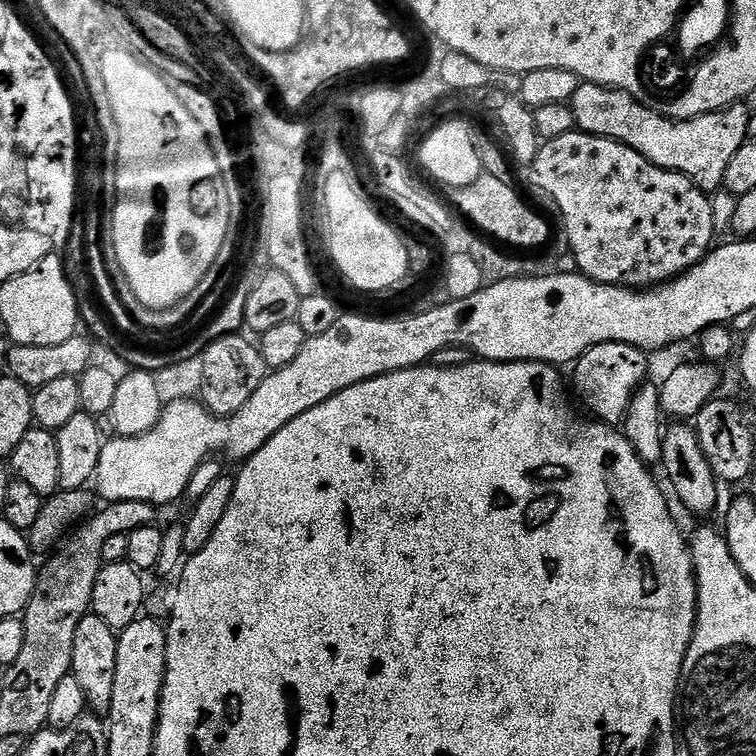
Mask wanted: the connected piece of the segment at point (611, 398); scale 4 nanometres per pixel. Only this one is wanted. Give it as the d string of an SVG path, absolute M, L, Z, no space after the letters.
M609 342L594 346L575 361L571 369L573 370L572 380L570 376L571 387L572 384L576 387L581 402L592 411L589 413L595 419L616 426L627 416L628 407L637 390L649 379L648 364L644 361L644 356L646 356L645 349L636 348L633 344Z

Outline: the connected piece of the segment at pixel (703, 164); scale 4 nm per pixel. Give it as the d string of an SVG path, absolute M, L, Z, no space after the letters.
M581 83L570 102L579 131L588 132L591 136L605 136L607 140L617 140L630 146L659 168L689 176L703 192L709 194L723 185L730 158L734 158L748 140L747 126L751 120L748 106L741 102L698 118L671 120L622 90L585 83Z

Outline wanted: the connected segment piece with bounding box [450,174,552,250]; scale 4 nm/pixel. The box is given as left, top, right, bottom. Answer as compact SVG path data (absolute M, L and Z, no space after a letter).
M481 174L477 180L470 182L470 186L451 189L450 196L457 210L476 227L473 229L479 230L485 237L501 245L513 244L516 250L540 248L551 238L552 228L514 189L512 184L501 182L499 178Z

